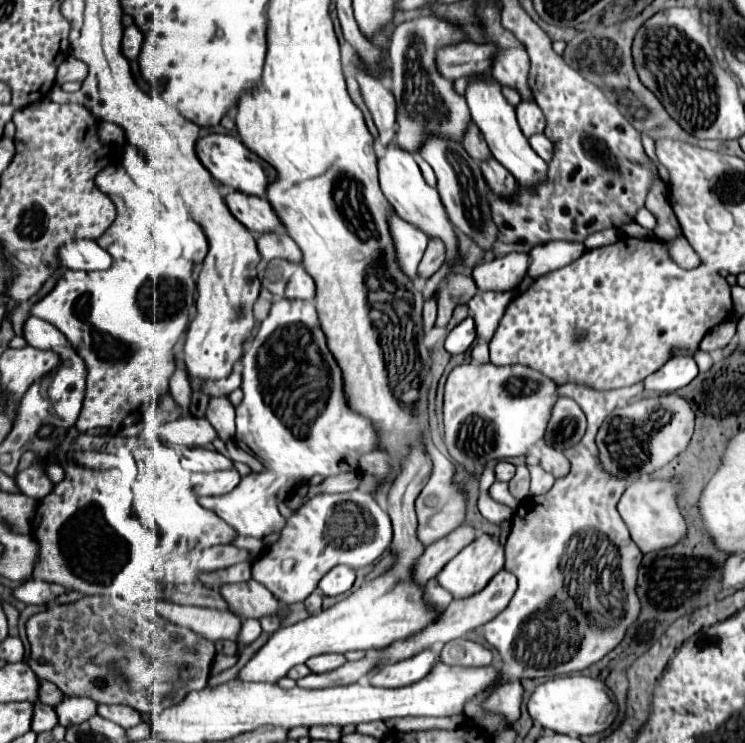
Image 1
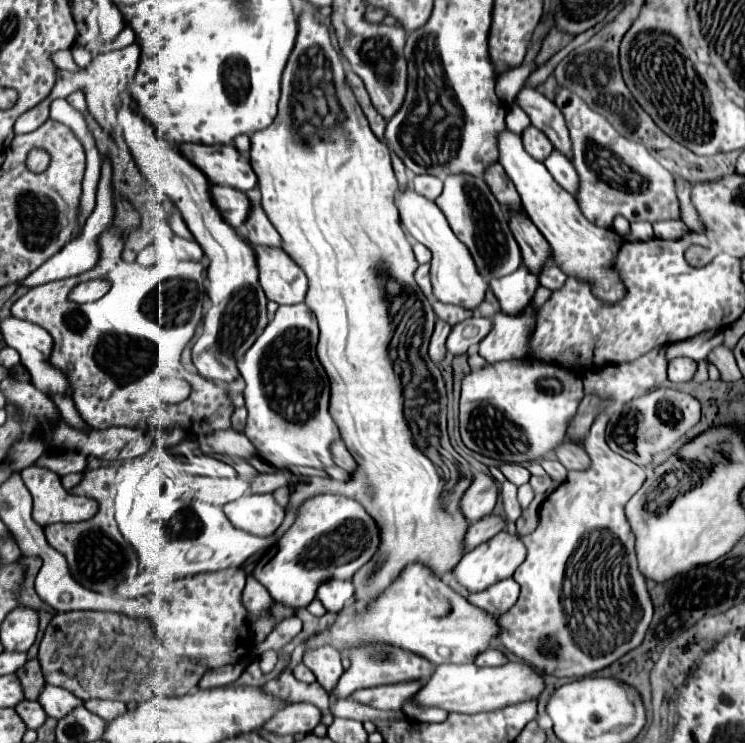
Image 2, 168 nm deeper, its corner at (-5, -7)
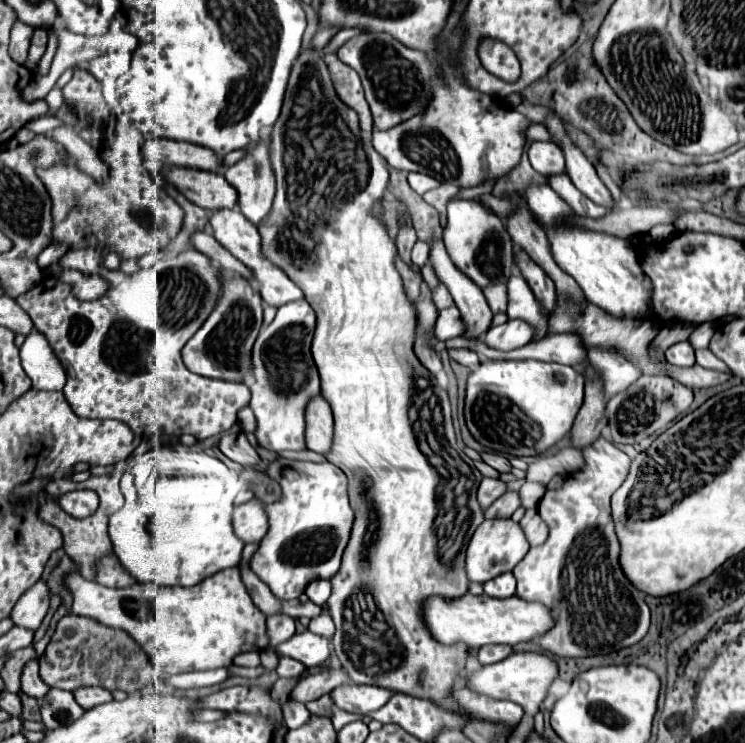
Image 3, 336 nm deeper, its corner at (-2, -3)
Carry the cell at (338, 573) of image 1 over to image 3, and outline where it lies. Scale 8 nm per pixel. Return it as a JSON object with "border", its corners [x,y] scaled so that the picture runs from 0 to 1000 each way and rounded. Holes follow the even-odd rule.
{"border":[[[420,781],[420,783],[412,789],[409,799],[415,802],[417,810],[423,810],[423,813],[431,816],[431,813],[436,813],[436,810],[442,808],[442,802],[444,802],[444,786],[442,786],[442,781]]]}

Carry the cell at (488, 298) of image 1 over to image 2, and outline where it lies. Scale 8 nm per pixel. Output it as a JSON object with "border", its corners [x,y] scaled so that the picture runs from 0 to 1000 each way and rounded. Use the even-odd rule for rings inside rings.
{"border":[[[711,409],[701,423],[685,425],[666,420],[660,428],[660,444],[644,460],[644,479],[652,487],[671,487],[687,482],[703,482],[709,452],[714,450],[719,412]]]}

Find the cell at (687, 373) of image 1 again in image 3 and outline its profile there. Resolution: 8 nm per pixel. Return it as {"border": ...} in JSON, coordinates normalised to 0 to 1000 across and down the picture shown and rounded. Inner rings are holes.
{"border":[[[922,458],[919,460],[909,460],[909,463],[895,468],[893,482],[906,493],[930,493],[933,490],[933,471]]]}

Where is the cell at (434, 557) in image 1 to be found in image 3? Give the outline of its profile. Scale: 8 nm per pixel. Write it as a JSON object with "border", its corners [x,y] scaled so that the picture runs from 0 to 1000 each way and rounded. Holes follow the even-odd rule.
{"border":[[[681,659],[678,668],[667,670],[654,686],[651,686],[651,697],[686,697],[686,692],[699,681],[699,668],[697,662],[686,662]]]}

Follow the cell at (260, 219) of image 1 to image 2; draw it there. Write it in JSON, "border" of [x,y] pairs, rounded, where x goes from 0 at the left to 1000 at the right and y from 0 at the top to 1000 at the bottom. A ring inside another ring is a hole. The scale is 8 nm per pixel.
{"border":[[[285,250],[285,269],[309,304],[314,304],[319,310],[330,301],[338,275],[328,258],[317,256],[317,253],[306,253],[306,250],[298,250],[298,253]]]}

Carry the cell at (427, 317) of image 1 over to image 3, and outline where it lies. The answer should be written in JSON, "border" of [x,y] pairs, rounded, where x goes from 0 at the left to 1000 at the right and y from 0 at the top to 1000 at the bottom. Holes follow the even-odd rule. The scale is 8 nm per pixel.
{"border":[[[592,323],[581,326],[576,350],[584,358],[589,377],[597,380],[597,385],[603,388],[611,412],[619,420],[619,431],[624,431],[624,455],[630,458],[648,455],[651,447],[656,447],[662,431],[662,420],[654,412],[648,390],[608,358]]]}

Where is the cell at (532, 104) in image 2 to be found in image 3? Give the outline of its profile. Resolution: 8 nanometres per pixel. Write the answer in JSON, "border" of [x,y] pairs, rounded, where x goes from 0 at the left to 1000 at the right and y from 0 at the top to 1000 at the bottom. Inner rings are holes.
{"border":[[[740,153],[734,159],[732,170],[745,183],[745,188],[753,194],[753,202],[761,213],[761,237],[766,240],[772,253],[780,261],[785,261],[791,269],[796,269],[799,275],[804,275],[815,283],[826,283],[826,272],[823,272],[817,253],[807,245],[807,240],[801,237],[796,221],[785,213],[785,207],[766,194],[766,188],[761,186],[761,180],[756,175],[756,164],[745,153]]]}

